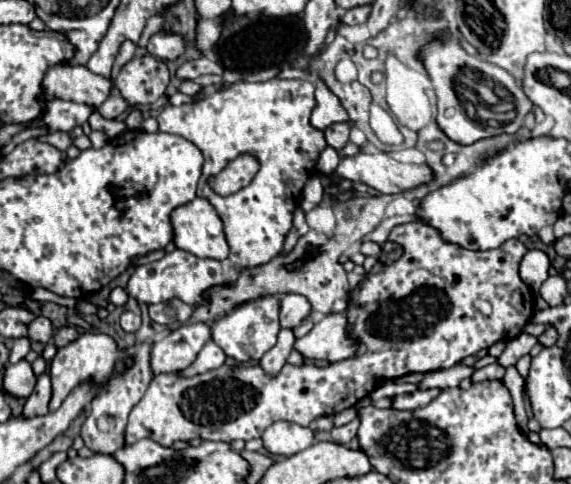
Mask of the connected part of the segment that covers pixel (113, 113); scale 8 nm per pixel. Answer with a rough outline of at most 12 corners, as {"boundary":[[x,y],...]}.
{"boundary":[[111,88],[109,98],[99,106],[103,118],[121,116],[129,104]]}

